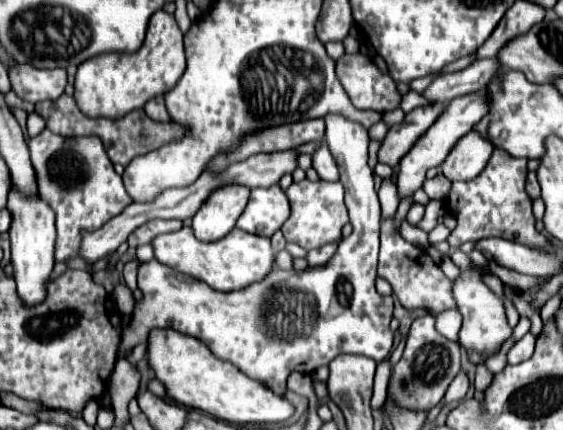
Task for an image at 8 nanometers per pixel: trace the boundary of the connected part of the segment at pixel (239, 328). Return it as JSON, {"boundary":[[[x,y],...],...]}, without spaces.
{"boundary":[[[329,113],[325,117],[325,125],[327,125],[325,141],[339,167],[341,183],[345,187],[345,205],[349,209],[349,217],[353,225],[353,233],[339,243],[339,249],[333,255],[333,259],[323,267],[309,267],[305,271],[273,269],[271,275],[267,275],[267,279],[253,283],[251,287],[229,291],[229,293],[219,293],[199,279],[193,279],[179,271],[171,271],[171,267],[167,269],[157,259],[141,263],[137,281],[139,281],[139,289],[143,291],[143,301],[135,305],[131,329],[123,331],[123,347],[119,351],[119,357],[123,357],[125,349],[143,343],[151,329],[167,327],[167,329],[201,339],[203,343],[211,347],[211,351],[219,359],[231,361],[251,379],[267,383],[267,387],[283,395],[287,389],[287,377],[291,371],[313,373],[315,369],[319,369],[321,365],[327,365],[331,359],[335,359],[341,353],[365,355],[365,357],[375,359],[377,363],[383,361],[391,353],[393,331],[389,323],[393,319],[393,299],[381,297],[375,289],[381,207],[379,207],[377,193],[373,189],[373,171],[367,165],[367,145],[369,145],[367,129],[361,123],[355,123],[347,119],[345,115],[337,115],[337,113]]]}

